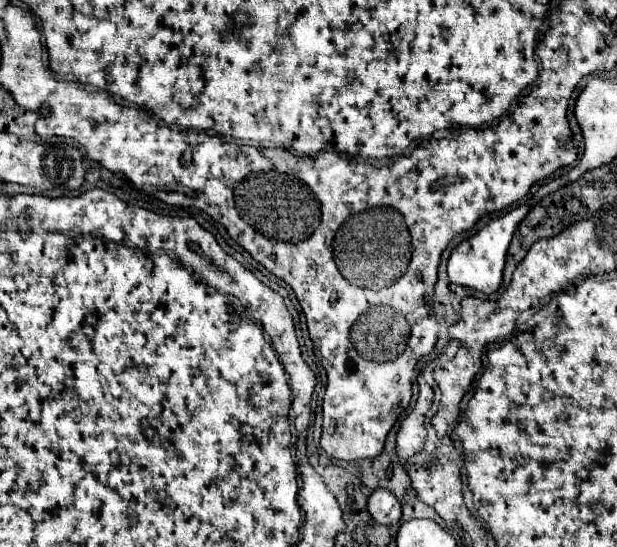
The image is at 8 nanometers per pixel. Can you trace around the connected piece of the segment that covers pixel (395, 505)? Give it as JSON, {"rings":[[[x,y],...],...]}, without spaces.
{"rings":[[[389,489],[373,491],[373,495],[369,497],[369,503],[367,503],[367,509],[369,509],[371,517],[383,525],[397,523],[401,519],[401,503]]]}

